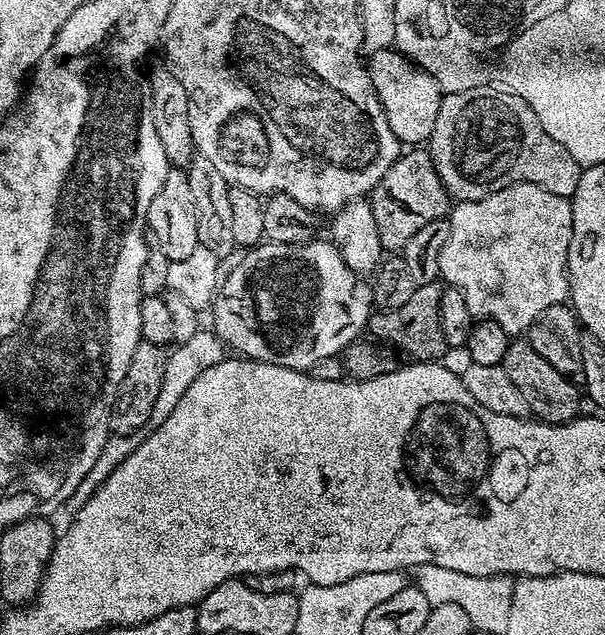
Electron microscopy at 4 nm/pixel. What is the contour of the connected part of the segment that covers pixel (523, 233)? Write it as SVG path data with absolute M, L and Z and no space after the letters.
M517 182L508 188L500 188L488 196L484 196L475 202L458 202L449 211L448 221L450 231L448 240L440 252L440 278L443 283L449 284L453 289L464 292L464 300L468 304L468 312L473 314L475 319L491 318L500 328L504 328L511 336L518 336L521 332L529 331L530 325L544 312L544 308L552 308L565 303L568 298L570 280L566 276L566 257L568 256L568 244L572 240L572 208L570 202L564 196L556 196L556 192L544 192L536 184Z

